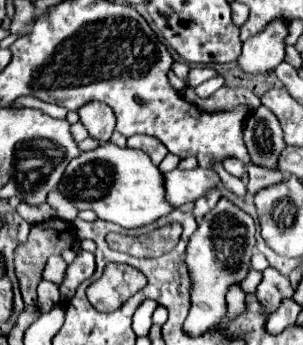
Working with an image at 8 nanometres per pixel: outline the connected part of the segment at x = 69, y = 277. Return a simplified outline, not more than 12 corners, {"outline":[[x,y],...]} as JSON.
{"outline":[[73,244],[74,262],[60,285],[61,300],[69,301],[94,270],[94,254]]}

